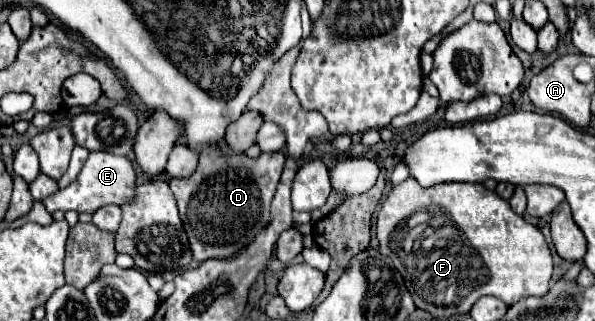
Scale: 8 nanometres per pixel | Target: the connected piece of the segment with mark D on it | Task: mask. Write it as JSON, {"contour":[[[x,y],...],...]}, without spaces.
{"contour":[[[207,147],[195,173],[187,179],[171,179],[171,191],[179,205],[179,215],[187,231],[195,261],[227,259],[245,249],[269,221],[269,205],[283,173],[287,155],[281,151],[261,153],[257,159],[247,155],[225,155]]]}

